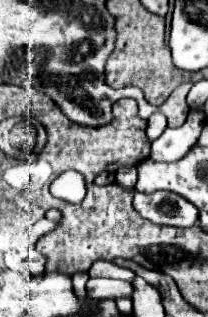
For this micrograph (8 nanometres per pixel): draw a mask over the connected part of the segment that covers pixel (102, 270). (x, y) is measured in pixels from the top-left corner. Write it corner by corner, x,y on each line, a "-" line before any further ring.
97,260
91,268
89,268
89,276
91,278
121,278
121,280
127,280
131,282
133,278
133,272
129,268
123,268
123,266
117,266
115,262
103,262
103,260

